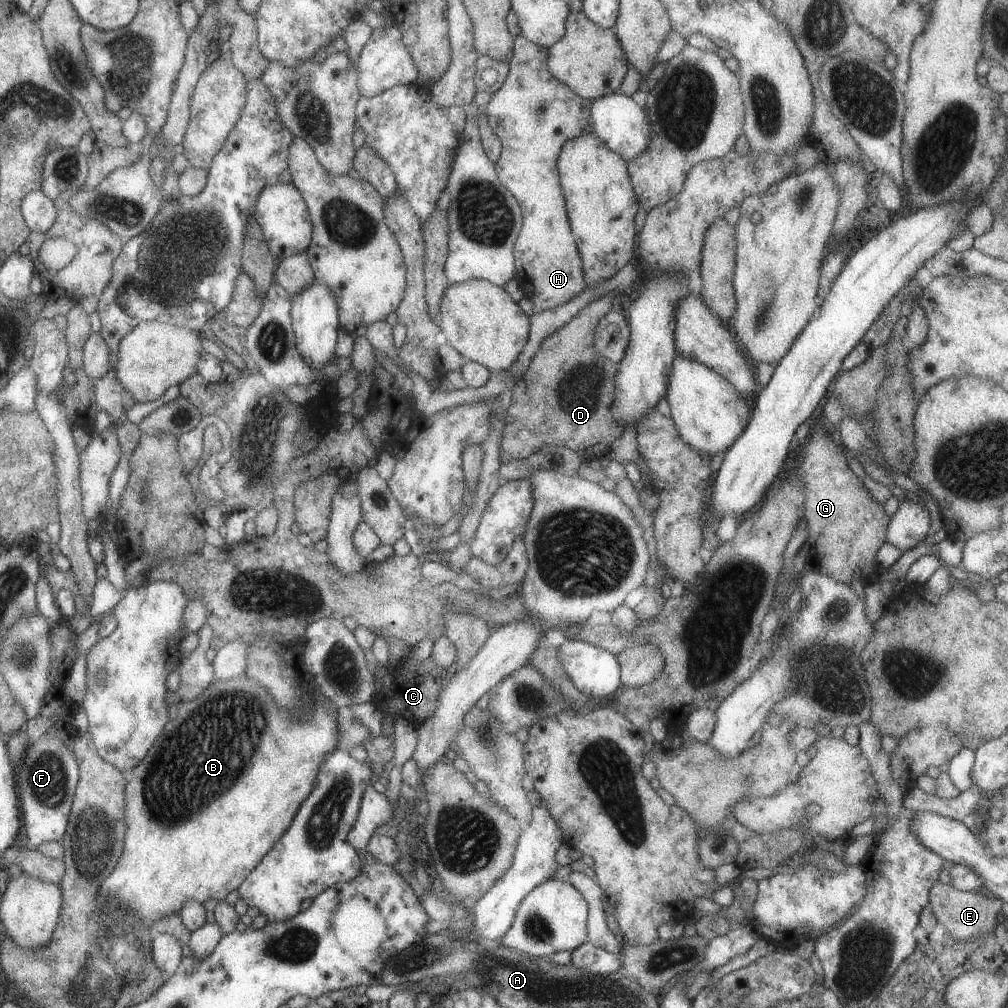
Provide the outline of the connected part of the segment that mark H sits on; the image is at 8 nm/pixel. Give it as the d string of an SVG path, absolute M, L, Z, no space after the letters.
M519 34L512 39L514 54L507 63L507 76L501 86L490 94L483 112L491 132L497 136L501 144L499 158L494 164L497 178L521 208L522 226L513 245L516 270L514 278L518 281L524 296L533 303L534 311L543 312L569 302L586 288L582 260L567 218L556 160L563 143L581 135L584 132L583 128L590 124L590 101L579 98L549 72L546 48L539 48Z

